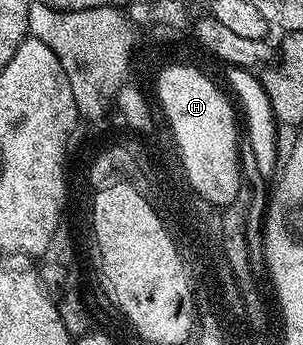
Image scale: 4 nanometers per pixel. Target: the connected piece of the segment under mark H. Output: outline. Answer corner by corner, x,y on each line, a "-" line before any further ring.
169,69
158,79
161,98
175,122
176,134
184,146
184,162
188,162
188,174
196,182
200,194
208,194
212,202
229,200
229,193
236,192
236,170
241,167
240,146
236,143
236,114
228,98
216,87
208,74
200,77
194,70

